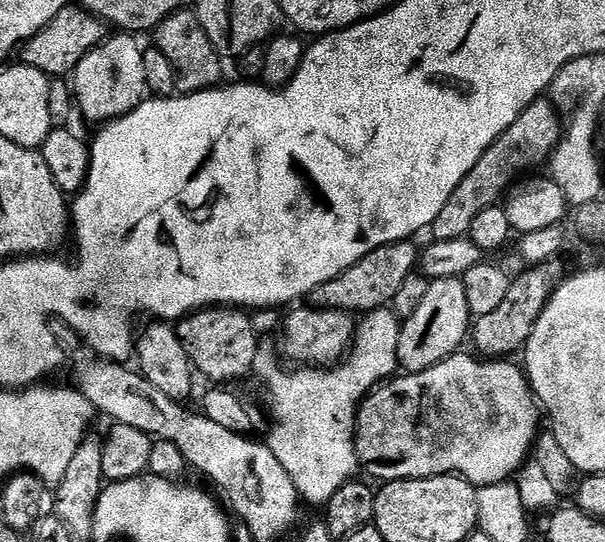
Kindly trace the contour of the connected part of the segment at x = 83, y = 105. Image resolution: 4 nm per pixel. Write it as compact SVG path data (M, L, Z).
M117 34L105 40L90 52L73 73L73 95L78 115L102 126L135 111L139 104L148 99L149 89L145 72L144 49L134 35Z

